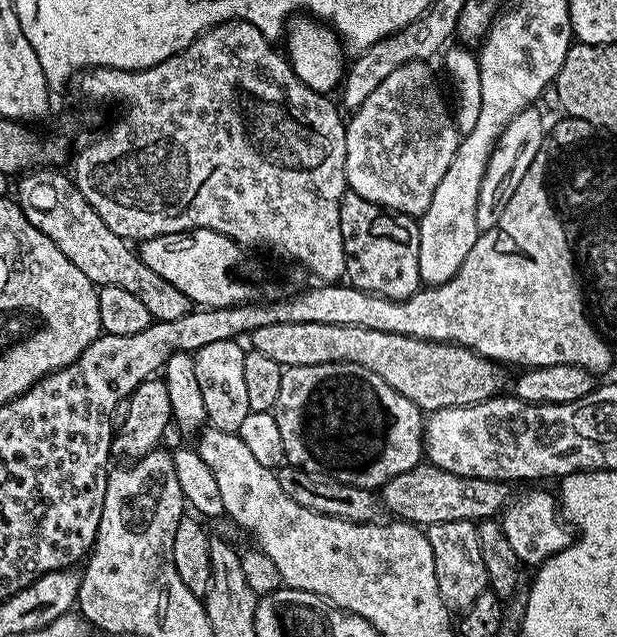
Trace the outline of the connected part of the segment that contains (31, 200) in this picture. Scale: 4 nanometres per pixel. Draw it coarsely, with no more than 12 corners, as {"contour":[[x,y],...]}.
{"contour":[[73,179],[17,181],[23,214],[95,286],[120,286],[151,321],[192,310],[104,226]]}

